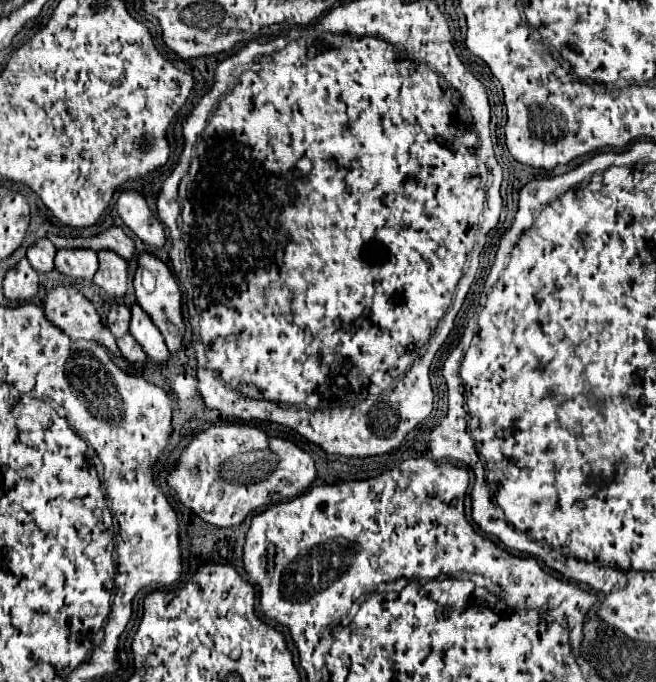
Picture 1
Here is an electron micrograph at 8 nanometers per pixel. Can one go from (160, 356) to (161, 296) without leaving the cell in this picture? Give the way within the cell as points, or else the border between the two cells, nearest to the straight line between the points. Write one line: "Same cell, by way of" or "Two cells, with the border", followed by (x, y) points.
Two cells, with the border (137, 303), (150, 316), (153, 324), (163, 335), (164, 343), (170, 353)

